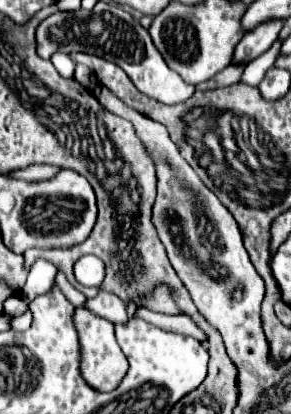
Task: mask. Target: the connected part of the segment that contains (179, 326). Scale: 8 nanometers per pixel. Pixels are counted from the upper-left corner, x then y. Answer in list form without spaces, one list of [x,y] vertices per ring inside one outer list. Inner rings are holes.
[[[141,306],[141,308],[135,310],[135,316],[143,318],[143,320],[155,324],[155,326],[171,328],[171,332],[187,332],[189,336],[195,336],[201,342],[207,340],[207,334],[197,328],[197,324],[193,322],[193,318],[189,318],[185,314],[181,314],[181,316],[163,316],[163,314],[155,314],[155,312],[151,312],[151,310],[147,310],[147,308]]]

